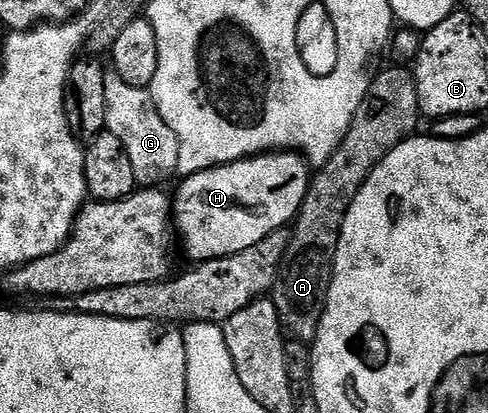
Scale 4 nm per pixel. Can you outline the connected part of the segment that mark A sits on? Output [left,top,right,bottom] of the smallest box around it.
[270,67,422,341]

